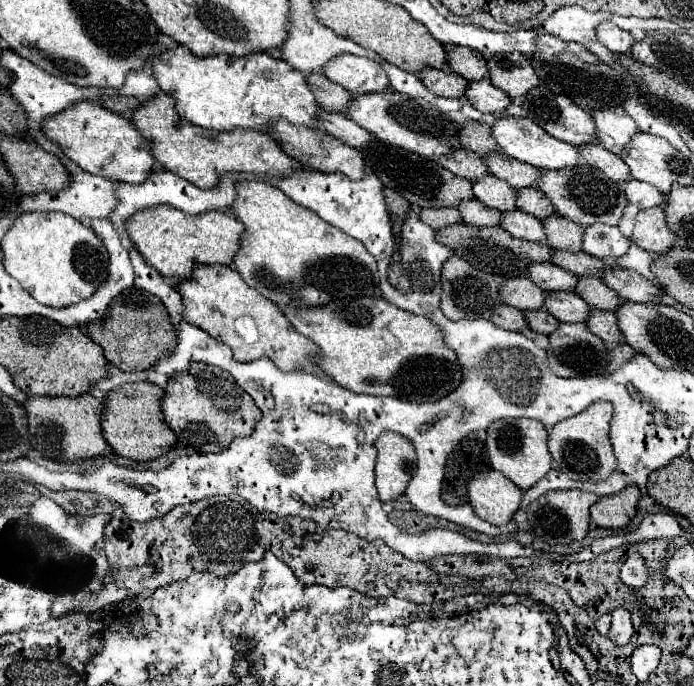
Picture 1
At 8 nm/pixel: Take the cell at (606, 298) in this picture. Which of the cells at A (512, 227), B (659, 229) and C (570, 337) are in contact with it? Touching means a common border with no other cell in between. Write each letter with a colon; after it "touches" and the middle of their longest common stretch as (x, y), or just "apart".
A: apart
B: apart
C: apart

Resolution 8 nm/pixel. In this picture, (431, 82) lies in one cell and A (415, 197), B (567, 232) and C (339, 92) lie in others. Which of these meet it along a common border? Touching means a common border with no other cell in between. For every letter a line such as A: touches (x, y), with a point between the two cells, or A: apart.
A: apart
B: apart
C: apart

